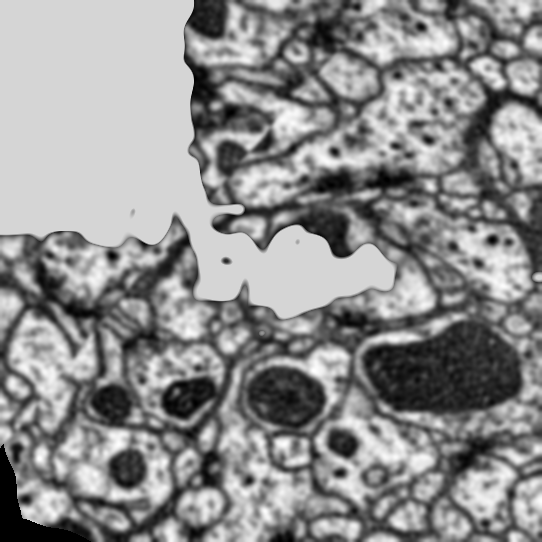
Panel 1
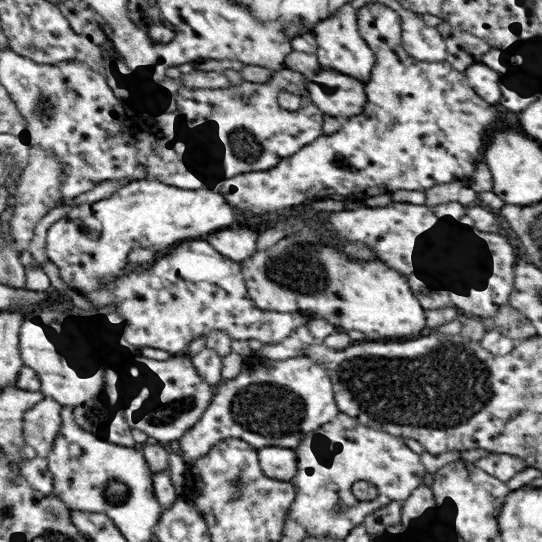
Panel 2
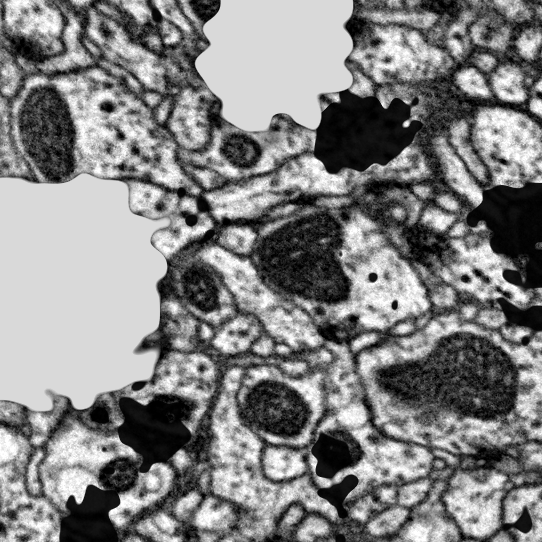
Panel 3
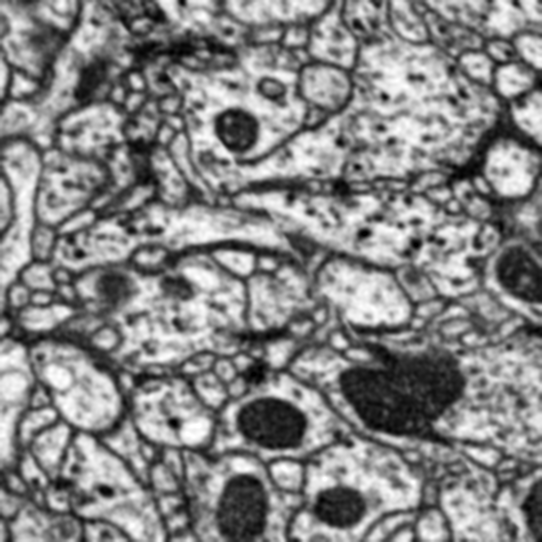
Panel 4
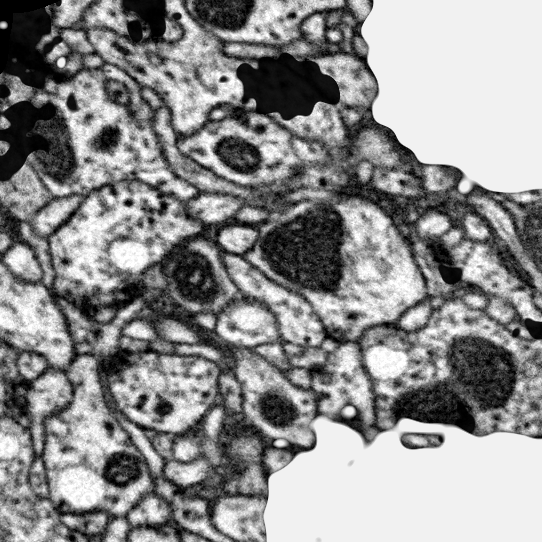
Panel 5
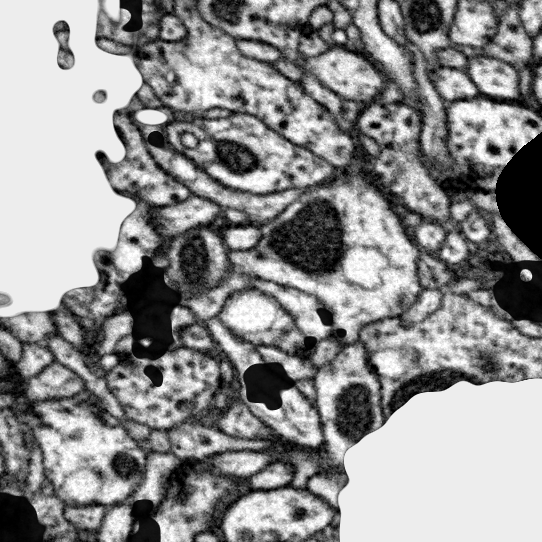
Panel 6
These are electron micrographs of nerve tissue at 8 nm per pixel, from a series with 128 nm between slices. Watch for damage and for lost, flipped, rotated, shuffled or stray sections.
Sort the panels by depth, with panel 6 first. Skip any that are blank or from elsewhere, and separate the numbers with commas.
6, 5, 3, 1, 2, 4

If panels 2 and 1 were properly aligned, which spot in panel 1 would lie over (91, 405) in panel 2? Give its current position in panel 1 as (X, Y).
(102, 393)

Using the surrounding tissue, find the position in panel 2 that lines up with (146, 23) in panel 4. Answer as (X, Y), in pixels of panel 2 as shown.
(157, 36)

